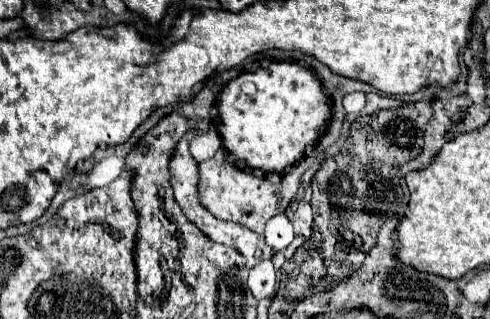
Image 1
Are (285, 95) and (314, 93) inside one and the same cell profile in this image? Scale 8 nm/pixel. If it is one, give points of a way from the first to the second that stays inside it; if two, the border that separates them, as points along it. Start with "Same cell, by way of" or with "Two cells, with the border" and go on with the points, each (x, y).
Same cell, by way of (300, 94)

